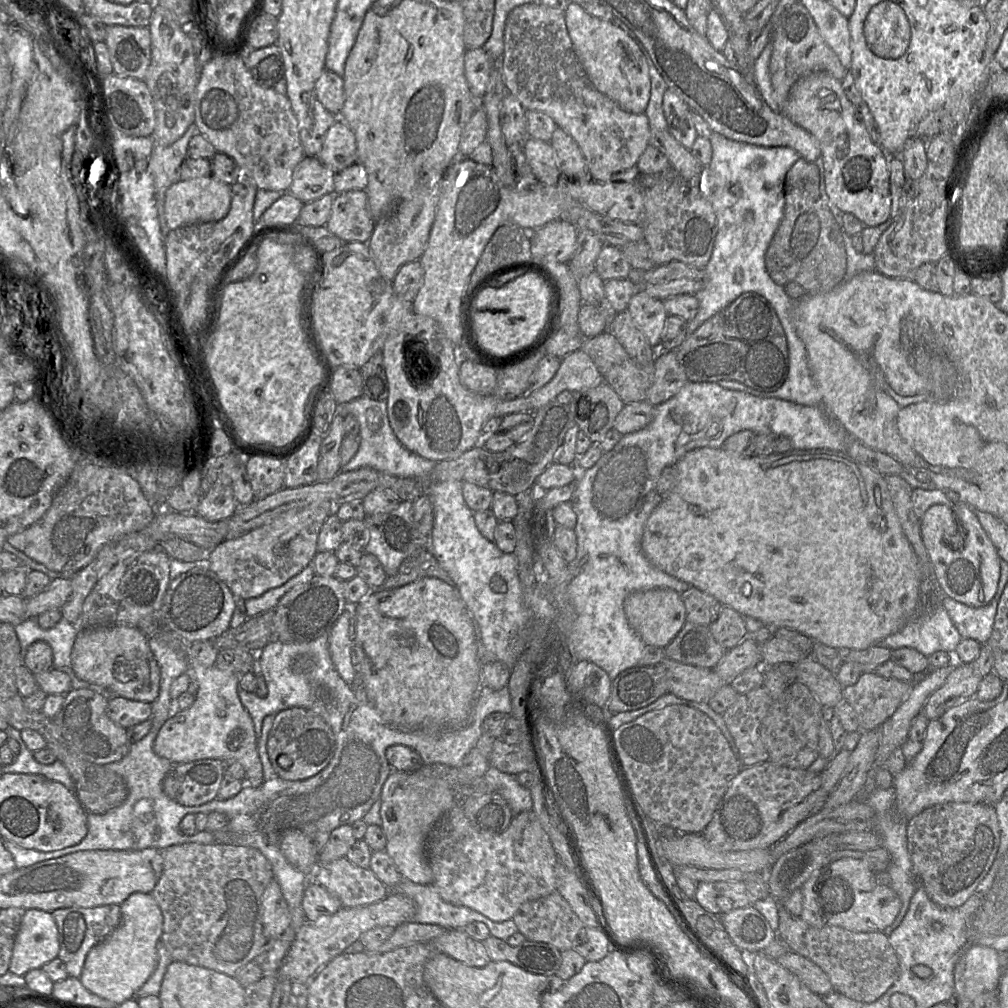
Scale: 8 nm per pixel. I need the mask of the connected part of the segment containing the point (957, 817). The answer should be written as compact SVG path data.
M951 802L930 806L908 822L908 851L913 874L935 904L943 908L959 907L990 870L1000 836L994 805Z

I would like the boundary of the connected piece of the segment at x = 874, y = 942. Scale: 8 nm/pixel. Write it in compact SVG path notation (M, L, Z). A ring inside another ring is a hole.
M779 905L778 937L794 952L817 964L829 977L834 991L860 1001L874 1002L898 979L898 957L883 932L854 932L839 926L816 927Z

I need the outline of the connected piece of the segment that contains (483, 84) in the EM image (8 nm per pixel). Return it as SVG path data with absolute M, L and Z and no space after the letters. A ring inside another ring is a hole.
M482 48L467 49L464 55L464 73L472 95L481 99L485 94L496 61Z

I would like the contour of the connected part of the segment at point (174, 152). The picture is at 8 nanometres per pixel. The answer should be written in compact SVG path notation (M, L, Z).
M191 124L187 131L176 142L171 145L154 145L152 154L149 160L150 173L152 175L155 186L155 198L158 210L158 215L161 223L161 229L163 234L163 242L165 246L165 238L170 231L164 218L164 198L168 188L174 183L180 181L181 164L188 156L188 144L191 138L199 133L199 129L196 124Z

